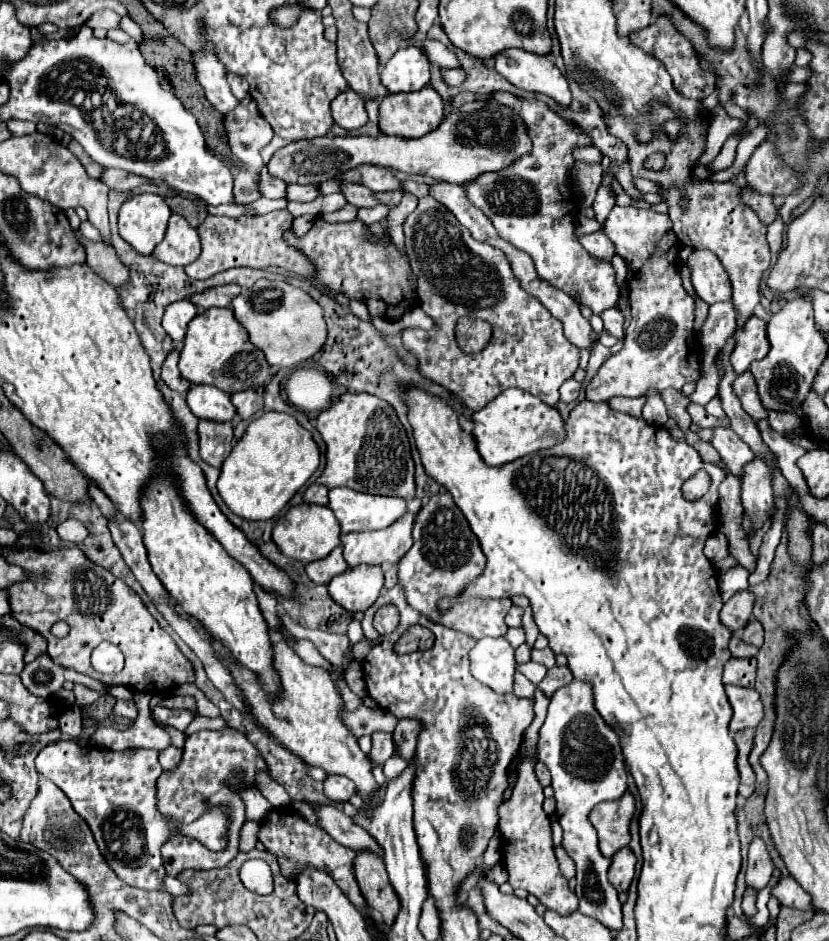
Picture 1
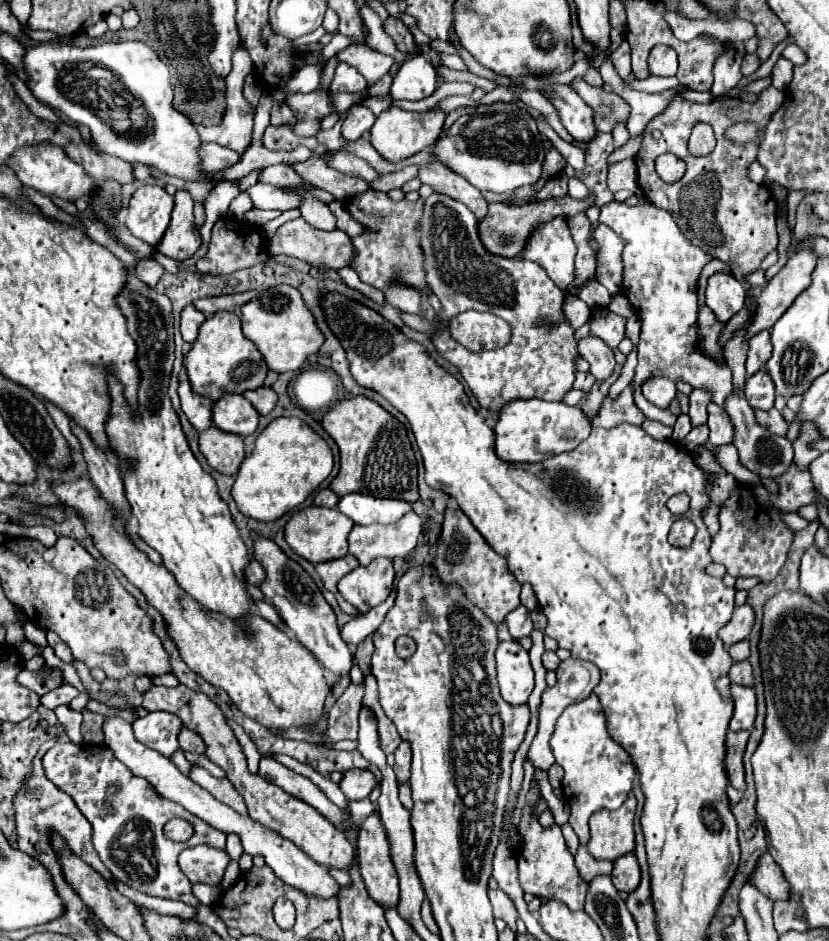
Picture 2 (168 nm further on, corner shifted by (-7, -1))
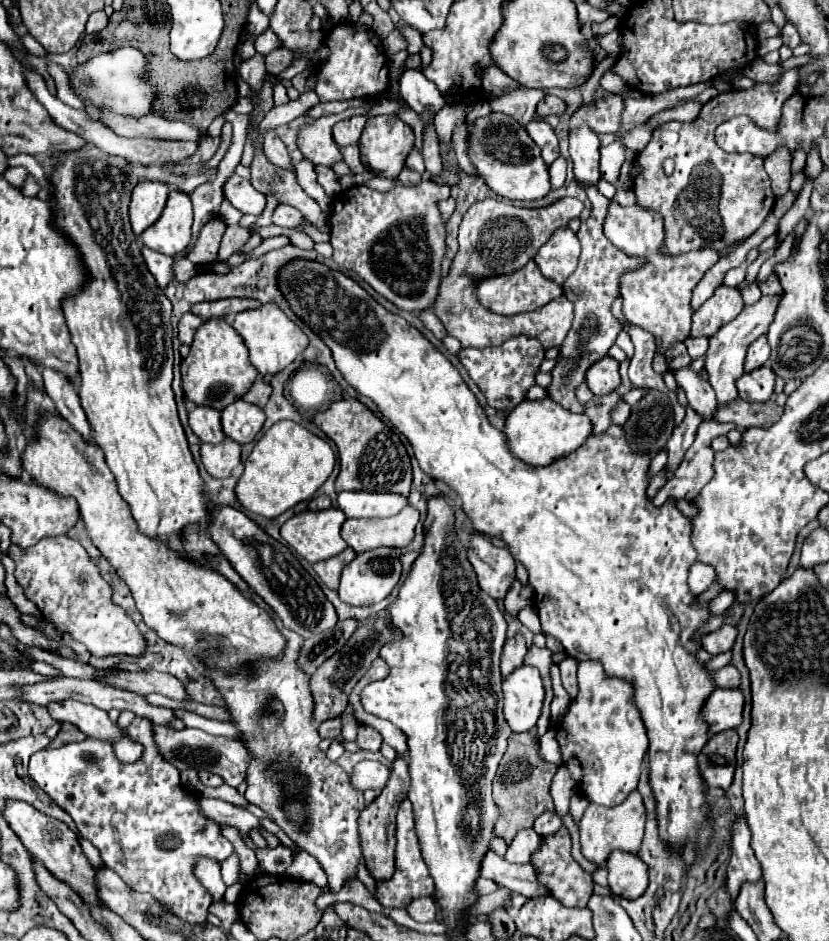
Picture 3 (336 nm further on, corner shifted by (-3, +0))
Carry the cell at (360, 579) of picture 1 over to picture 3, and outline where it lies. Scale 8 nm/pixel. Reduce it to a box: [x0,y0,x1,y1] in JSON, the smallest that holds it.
[338,548,402,606]

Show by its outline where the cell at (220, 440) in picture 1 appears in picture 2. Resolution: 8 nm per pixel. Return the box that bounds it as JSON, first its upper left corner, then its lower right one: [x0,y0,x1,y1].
[200,427,244,475]

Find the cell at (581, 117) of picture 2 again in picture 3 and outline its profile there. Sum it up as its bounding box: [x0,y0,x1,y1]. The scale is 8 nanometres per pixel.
[570,124,600,184]

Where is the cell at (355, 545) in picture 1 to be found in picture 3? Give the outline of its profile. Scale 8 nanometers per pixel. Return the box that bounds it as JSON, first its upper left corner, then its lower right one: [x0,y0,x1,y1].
[342,506,418,554]

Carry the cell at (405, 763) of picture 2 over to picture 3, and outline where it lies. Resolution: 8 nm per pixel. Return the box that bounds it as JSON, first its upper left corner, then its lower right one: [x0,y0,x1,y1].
[358,758,410,882]

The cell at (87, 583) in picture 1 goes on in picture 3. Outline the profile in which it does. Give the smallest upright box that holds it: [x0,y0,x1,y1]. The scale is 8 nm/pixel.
[8,534,146,658]

